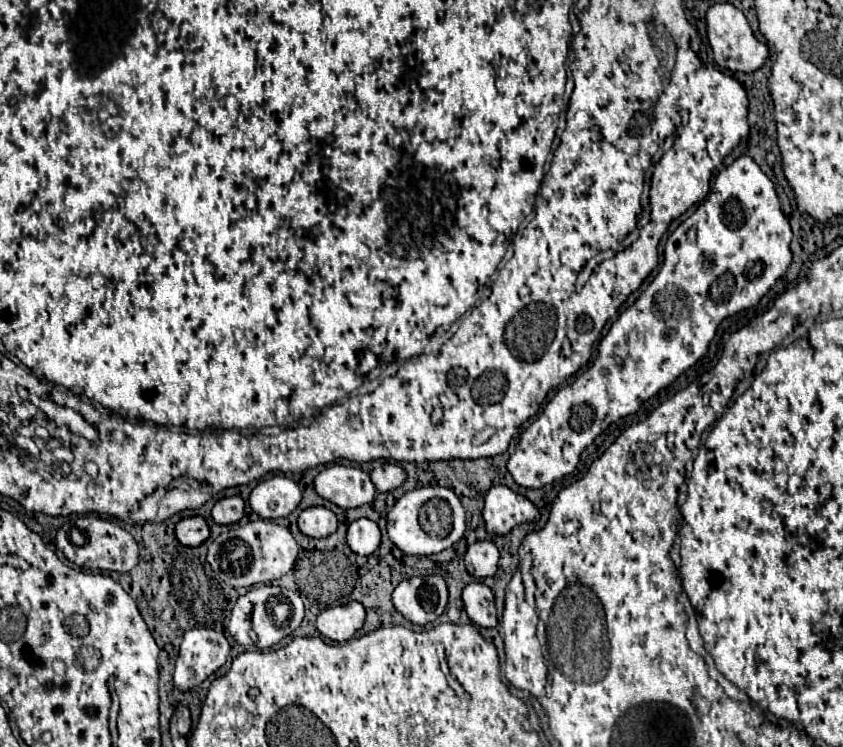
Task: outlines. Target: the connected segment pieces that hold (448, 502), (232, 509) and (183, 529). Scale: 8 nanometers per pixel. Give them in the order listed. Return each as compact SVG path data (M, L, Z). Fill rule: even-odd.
M443 486L417 488L403 494L387 514L389 540L409 556L431 556L459 542L465 534L465 510L453 490Z
M229 496L229 498L221 498L213 510L211 510L211 516L213 516L213 522L215 524L221 524L221 526L229 526L229 524L235 524L241 520L243 516L243 500L239 496Z
M193 516L193 518L183 518L175 524L175 538L183 544L183 546L191 546L197 548L199 544L203 544L209 538L209 526L201 516Z

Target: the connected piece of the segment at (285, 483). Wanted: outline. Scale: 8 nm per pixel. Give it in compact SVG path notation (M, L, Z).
M273 476L269 480L261 480L249 496L251 510L267 520L289 516L299 506L299 502L301 490L287 476Z

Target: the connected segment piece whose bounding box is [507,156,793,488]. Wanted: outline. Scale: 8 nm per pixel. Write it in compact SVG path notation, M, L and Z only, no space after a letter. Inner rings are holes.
M741 156L731 166L721 170L707 200L687 220L683 220L675 232L669 234L659 274L647 290L641 292L635 304L619 314L617 322L601 340L597 358L589 370L577 376L573 384L557 390L543 414L539 414L521 434L521 440L507 462L507 470L513 480L523 488L541 488L571 474L581 458L581 452L601 432L605 432L615 420L635 412L641 400L655 396L707 354L709 344L725 318L759 304L759 300L791 264L791 238L791 226L781 212L775 184L763 174L753 158Z

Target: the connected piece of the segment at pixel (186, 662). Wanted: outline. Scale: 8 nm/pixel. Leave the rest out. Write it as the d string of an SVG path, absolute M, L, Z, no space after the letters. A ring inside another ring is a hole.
M209 628L187 630L179 648L179 658L175 662L175 688L179 692L197 688L227 662L229 650L231 646L221 632Z

